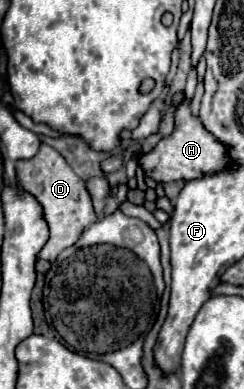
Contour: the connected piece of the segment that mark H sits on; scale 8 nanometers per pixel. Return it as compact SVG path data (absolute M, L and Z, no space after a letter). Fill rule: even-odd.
M188 103L180 105L172 133L162 137L152 151L138 155L138 165L142 167L142 171L158 183L160 181L168 183L168 181L176 181L176 179L190 181L204 173L214 173L214 171L222 169L226 163L228 163L228 157L226 157L224 147L216 141L216 137L212 137L212 133L208 133L204 129L204 125L198 119L194 119L190 115Z

